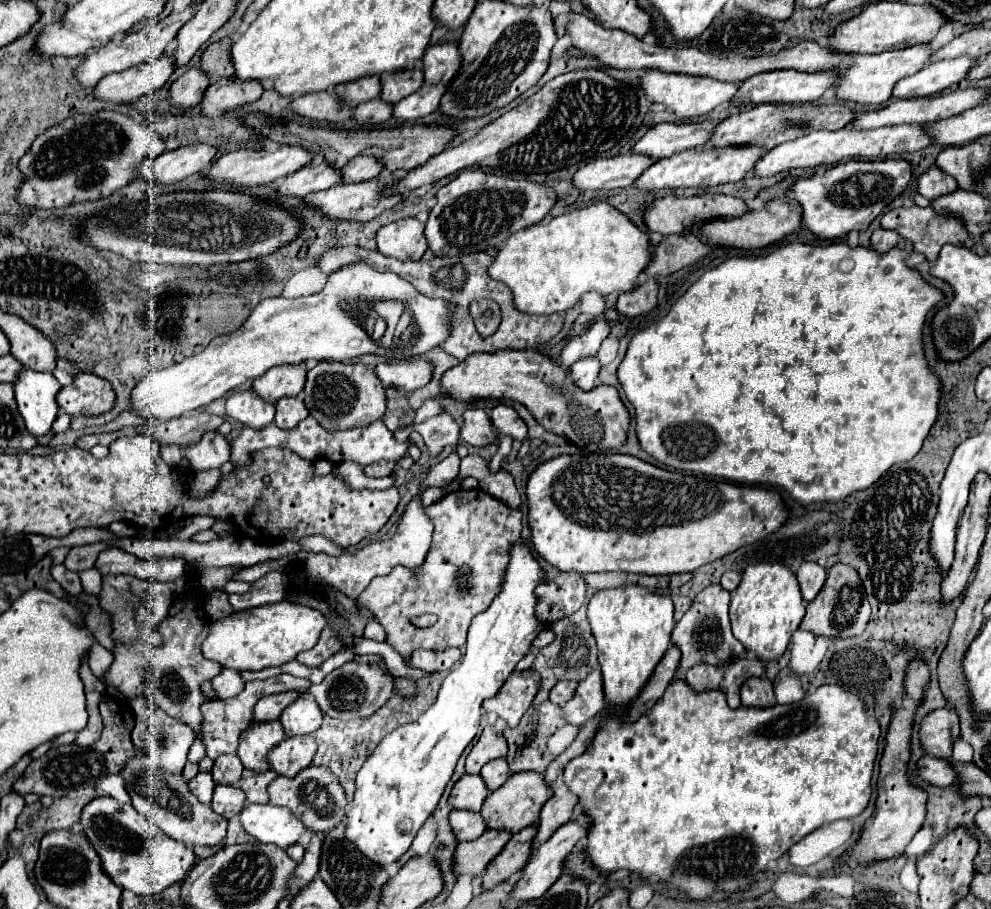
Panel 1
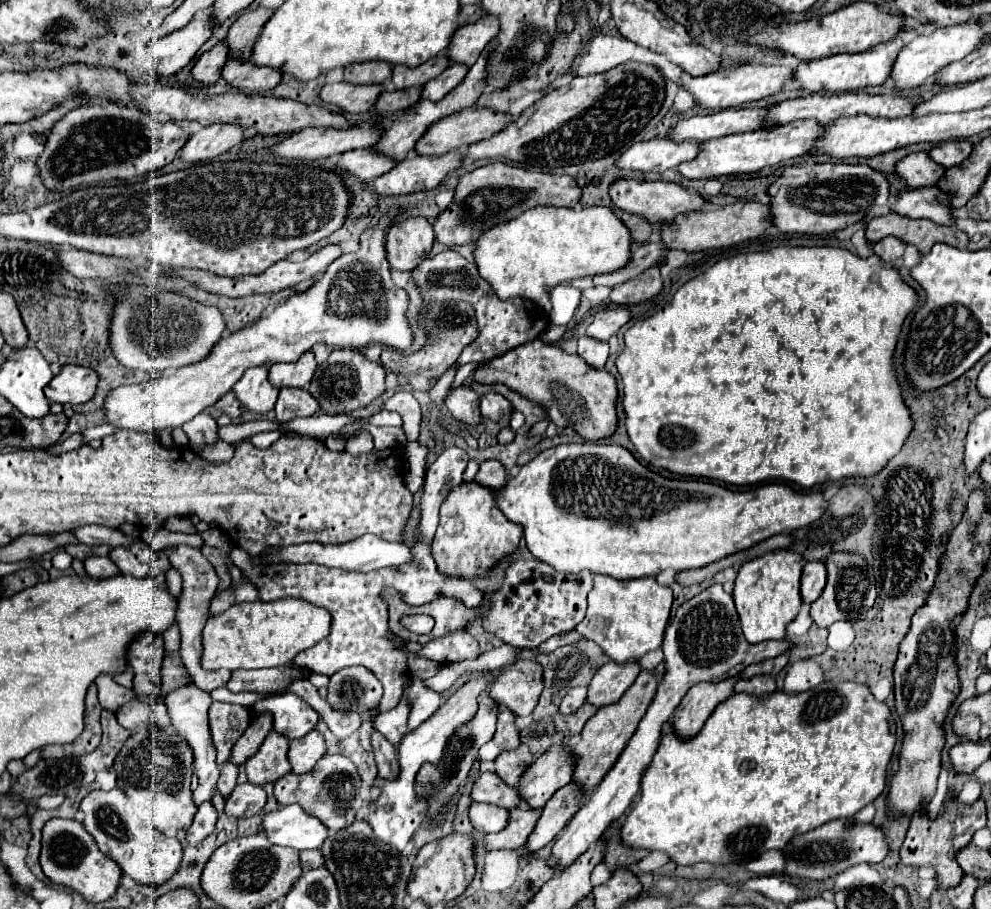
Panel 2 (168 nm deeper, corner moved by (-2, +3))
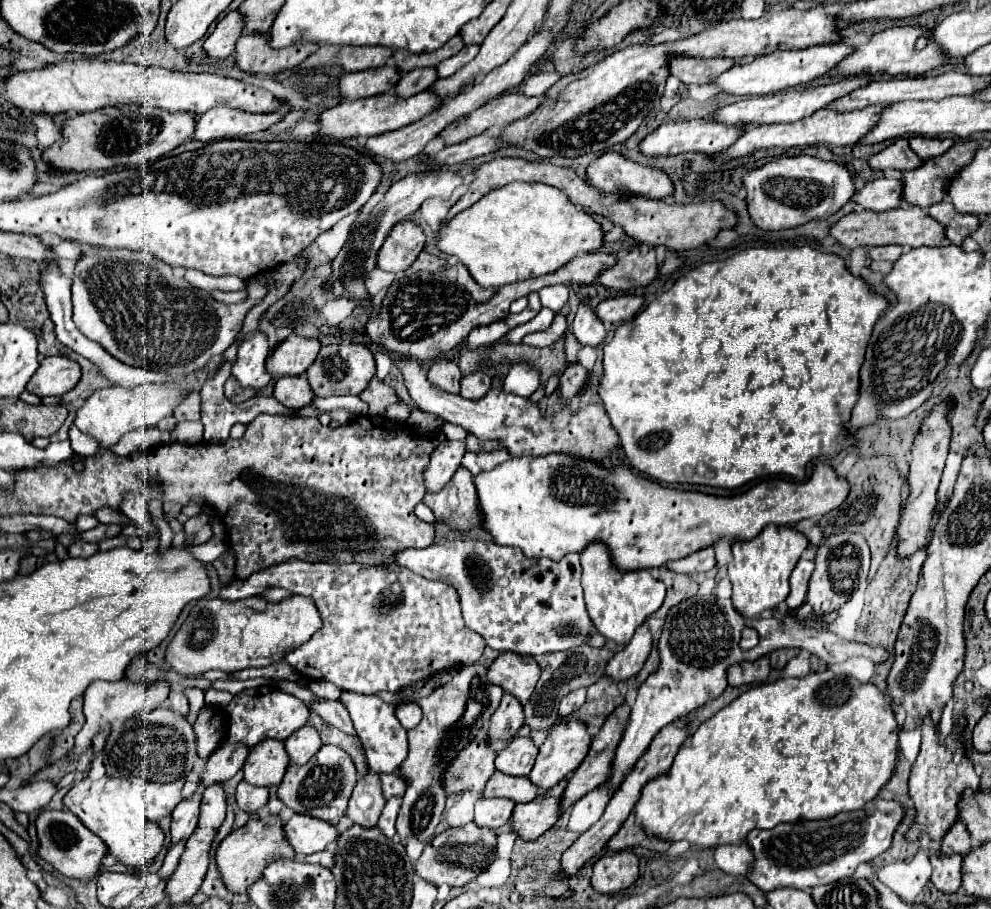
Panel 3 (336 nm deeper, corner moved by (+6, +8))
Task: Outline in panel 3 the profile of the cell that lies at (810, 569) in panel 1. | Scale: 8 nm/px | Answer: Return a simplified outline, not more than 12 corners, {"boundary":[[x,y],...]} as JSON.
{"boundary":[[800,560],[790,576],[786,606],[804,604],[814,562]]}

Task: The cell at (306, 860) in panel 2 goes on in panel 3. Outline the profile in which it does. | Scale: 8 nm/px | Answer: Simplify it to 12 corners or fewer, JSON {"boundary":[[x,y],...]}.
{"boundary":[[334,850],[304,856],[304,862],[332,868]]}

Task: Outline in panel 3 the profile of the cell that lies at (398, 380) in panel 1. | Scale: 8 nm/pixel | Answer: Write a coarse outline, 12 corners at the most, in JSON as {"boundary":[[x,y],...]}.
{"boundary":[[592,252],[506,284],[486,304],[442,274],[394,282],[366,324],[374,344],[430,362],[550,284],[592,284]]}

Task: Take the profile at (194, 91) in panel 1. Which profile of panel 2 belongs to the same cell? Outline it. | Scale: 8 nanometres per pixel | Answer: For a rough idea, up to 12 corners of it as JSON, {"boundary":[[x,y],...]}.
{"boundary":[[218,43],[202,53],[194,79],[214,85],[222,77],[230,47]]}

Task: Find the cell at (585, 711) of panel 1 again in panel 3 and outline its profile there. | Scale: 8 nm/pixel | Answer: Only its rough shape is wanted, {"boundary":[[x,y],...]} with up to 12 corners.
{"boundary":[[642,624],[624,650],[608,660],[606,676],[618,682],[642,668],[650,648]]}

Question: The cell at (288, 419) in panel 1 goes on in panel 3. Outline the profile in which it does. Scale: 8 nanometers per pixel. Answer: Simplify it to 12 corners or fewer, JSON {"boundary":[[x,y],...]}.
{"boundary":[[306,376],[278,378],[274,398],[296,412],[312,402]]}

